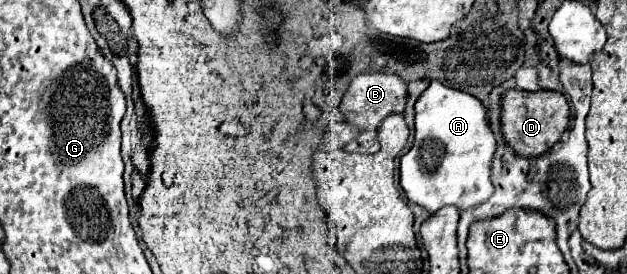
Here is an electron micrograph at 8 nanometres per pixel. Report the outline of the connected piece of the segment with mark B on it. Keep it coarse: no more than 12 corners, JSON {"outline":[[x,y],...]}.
{"outline":[[398,75],[352,79],[340,111],[360,131],[352,151],[376,153],[384,117],[404,113]]}

